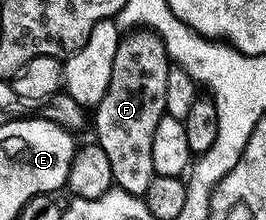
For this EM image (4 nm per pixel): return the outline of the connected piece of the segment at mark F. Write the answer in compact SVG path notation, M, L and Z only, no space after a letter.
M132 30L121 39L114 55L113 74L102 100L94 107L96 113L95 143L106 150L106 158L110 158L112 183L117 188L128 191L132 195L143 197L148 191L150 182L155 178L154 170L154 129L166 114L166 74L170 67L170 57L163 40L151 30Z

